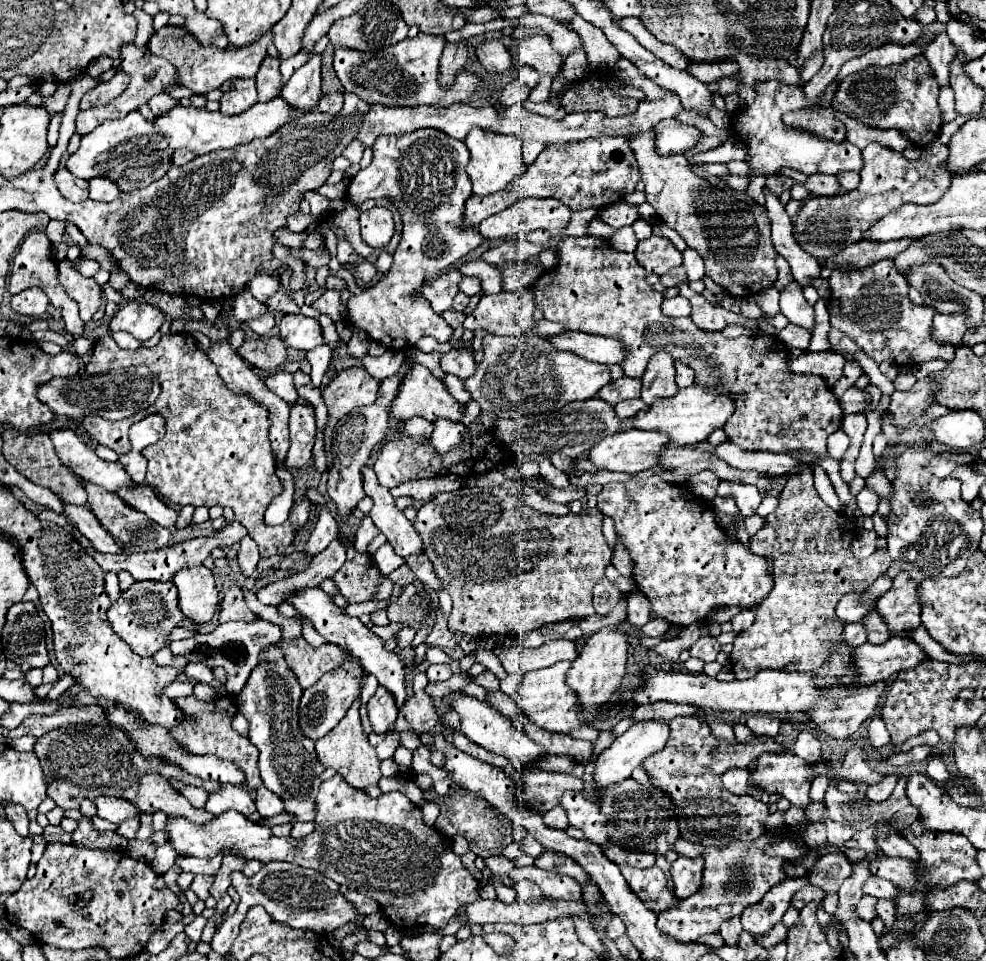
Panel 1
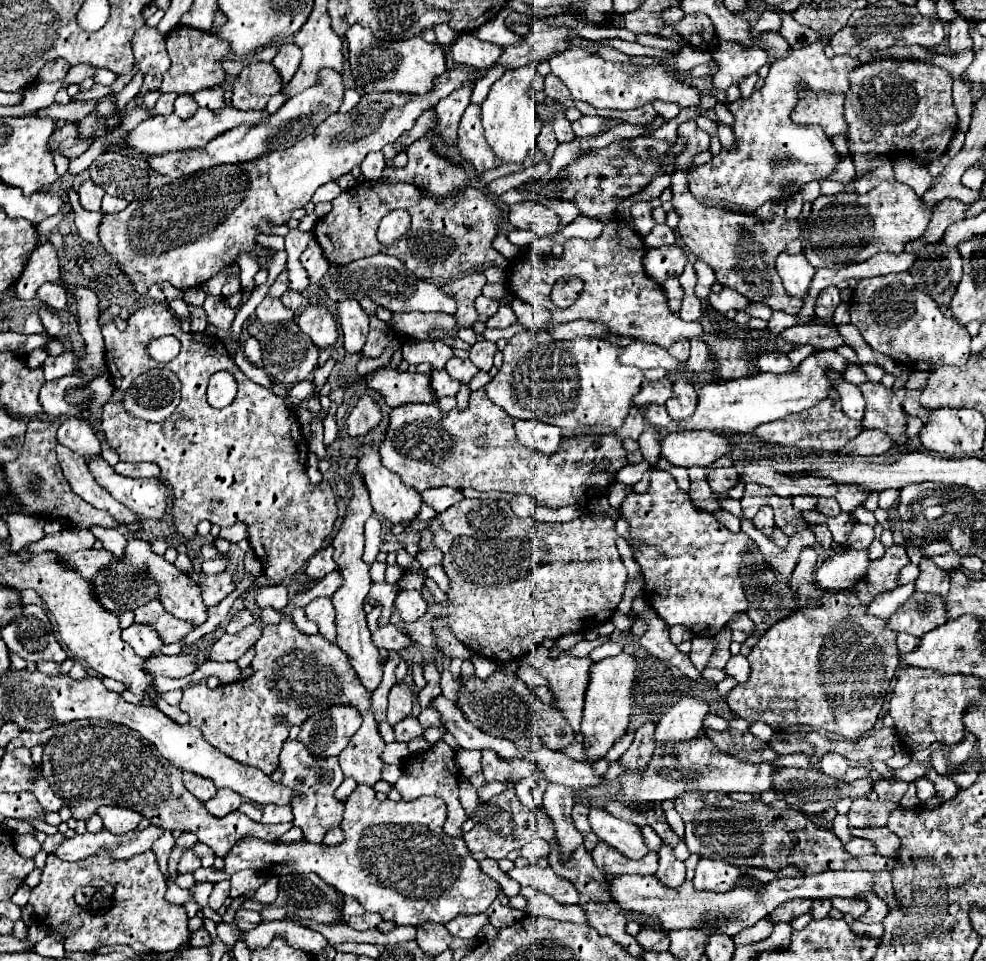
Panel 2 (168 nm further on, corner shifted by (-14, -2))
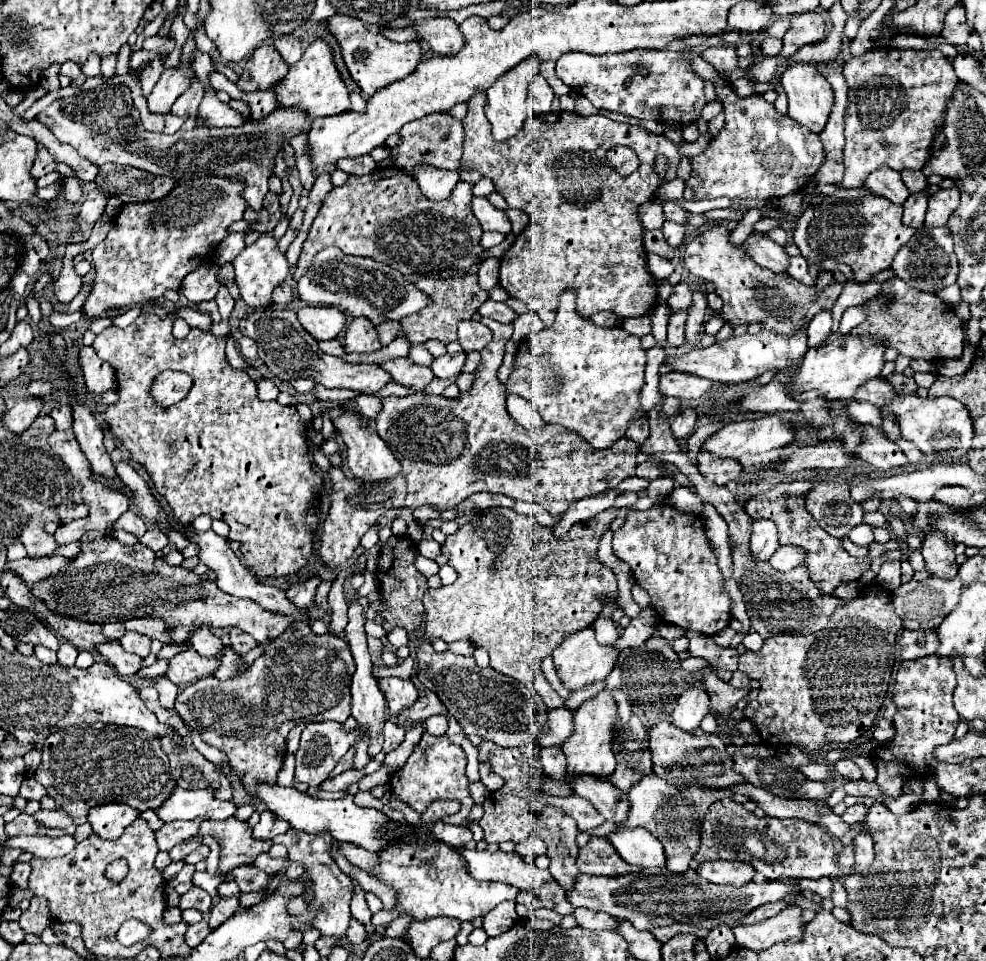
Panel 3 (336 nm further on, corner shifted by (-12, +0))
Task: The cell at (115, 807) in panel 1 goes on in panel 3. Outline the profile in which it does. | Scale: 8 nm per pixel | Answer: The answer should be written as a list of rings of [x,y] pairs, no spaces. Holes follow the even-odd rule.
[[[107,803],[107,805],[91,807],[87,821],[89,821],[95,835],[99,835],[101,839],[113,841],[137,817],[139,817],[139,813],[133,811],[133,807],[125,807],[121,803]]]

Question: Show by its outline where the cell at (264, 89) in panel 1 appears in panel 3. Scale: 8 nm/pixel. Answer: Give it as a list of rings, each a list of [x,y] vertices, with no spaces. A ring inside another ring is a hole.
[[[283,35],[281,39],[275,41],[275,47],[277,47],[277,51],[281,53],[281,57],[285,59],[287,65],[295,65],[303,55],[301,41],[299,41],[297,35]]]

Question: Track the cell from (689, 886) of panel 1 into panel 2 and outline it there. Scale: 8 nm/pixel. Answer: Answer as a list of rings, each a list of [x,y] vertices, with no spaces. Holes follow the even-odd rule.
[[[701,857],[697,867],[695,867],[693,885],[699,891],[721,893],[721,891],[733,889],[735,881],[739,877],[741,877],[741,873],[739,873],[739,869],[735,865],[729,865],[725,861],[717,861],[717,859]]]

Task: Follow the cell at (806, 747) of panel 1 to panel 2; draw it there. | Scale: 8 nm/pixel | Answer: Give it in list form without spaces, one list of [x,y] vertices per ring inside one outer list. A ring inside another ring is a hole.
[[[825,753],[819,759],[819,765],[821,765],[821,771],[829,777],[843,777],[849,769],[849,761],[839,753]]]

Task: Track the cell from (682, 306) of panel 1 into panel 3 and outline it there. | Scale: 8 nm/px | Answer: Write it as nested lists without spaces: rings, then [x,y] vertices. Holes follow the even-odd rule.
[[[677,283],[673,285],[673,293],[671,297],[667,299],[669,307],[673,311],[679,311],[679,309],[687,309],[691,305],[691,289],[687,283]]]

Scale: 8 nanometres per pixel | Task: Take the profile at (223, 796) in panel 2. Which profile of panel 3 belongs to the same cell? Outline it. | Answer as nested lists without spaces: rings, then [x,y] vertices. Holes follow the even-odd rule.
[[[175,787],[169,799],[157,807],[157,817],[161,821],[187,821],[195,817],[209,819],[229,819],[235,813],[233,801],[219,801],[213,797],[213,789],[197,789],[187,791],[183,787]]]

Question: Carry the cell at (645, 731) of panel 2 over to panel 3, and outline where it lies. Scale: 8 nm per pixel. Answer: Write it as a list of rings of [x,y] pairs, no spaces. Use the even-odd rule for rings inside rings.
[[[645,775],[637,785],[629,789],[631,809],[627,821],[635,823],[635,827],[647,829],[653,837],[657,837],[663,843],[667,869],[671,873],[685,873],[701,845],[701,825],[705,821],[709,807],[725,797],[731,797],[729,789],[709,789],[697,785],[673,787],[655,775]]]

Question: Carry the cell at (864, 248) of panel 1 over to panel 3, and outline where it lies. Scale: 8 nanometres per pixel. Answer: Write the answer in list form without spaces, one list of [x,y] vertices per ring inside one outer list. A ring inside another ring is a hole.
[[[939,189],[929,197],[927,209],[927,227],[943,227],[947,225],[949,215],[959,205],[959,189]]]

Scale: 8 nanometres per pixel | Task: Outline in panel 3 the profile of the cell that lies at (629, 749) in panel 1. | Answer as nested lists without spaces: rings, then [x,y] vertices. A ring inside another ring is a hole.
[[[699,687],[687,689],[673,711],[673,725],[683,731],[695,731],[701,719],[709,713],[709,693]]]

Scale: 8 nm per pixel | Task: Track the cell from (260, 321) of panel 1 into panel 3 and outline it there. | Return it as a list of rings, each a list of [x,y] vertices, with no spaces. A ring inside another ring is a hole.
[[[263,233],[255,243],[251,243],[249,247],[245,247],[231,263],[235,267],[235,283],[241,291],[241,299],[253,307],[253,309],[263,309],[265,305],[271,303],[271,291],[281,285],[287,277],[287,273],[291,271],[291,265],[285,257],[283,251],[279,251],[277,247],[279,239],[273,237],[273,233]]]

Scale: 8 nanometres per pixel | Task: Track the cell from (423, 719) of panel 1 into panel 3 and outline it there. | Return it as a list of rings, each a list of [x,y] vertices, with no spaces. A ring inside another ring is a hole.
[[[387,721],[385,723],[385,745],[383,745],[383,751],[385,753],[391,753],[395,751],[405,739],[405,727],[393,723],[393,721]]]

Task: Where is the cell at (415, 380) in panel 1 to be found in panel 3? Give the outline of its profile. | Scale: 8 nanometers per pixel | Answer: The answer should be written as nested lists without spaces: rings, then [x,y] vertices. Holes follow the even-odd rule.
[[[287,307],[255,309],[253,313],[245,315],[239,321],[239,327],[243,335],[259,343],[259,359],[267,365],[267,369],[277,379],[291,381],[293,377],[303,377],[303,379],[313,379],[329,389],[353,389],[365,395],[377,393],[381,387],[385,387],[391,381],[389,373],[385,373],[379,365],[351,365],[351,363],[345,363],[343,359],[321,353],[317,347],[317,341],[303,329],[293,309],[287,309]],[[267,333],[277,339],[267,341],[265,337]]]

